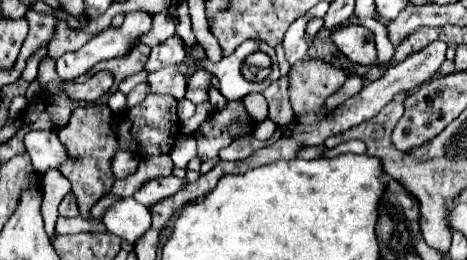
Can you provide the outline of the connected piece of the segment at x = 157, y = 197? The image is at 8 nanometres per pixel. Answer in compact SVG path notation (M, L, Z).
M166 176L166 178L154 178L154 180L148 180L146 184L142 184L136 194L134 194L134 200L138 200L140 204L144 206L152 206L172 194L176 194L182 186L184 186L186 180L180 180L176 176Z

